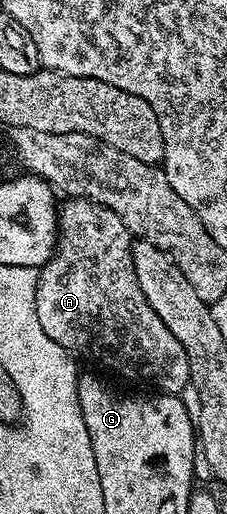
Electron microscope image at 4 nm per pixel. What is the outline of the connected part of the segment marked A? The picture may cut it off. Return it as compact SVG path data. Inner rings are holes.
M70 197L65 202L57 212L58 236L54 255L38 273L36 315L40 317L44 333L75 357L91 355L110 371L143 379L150 386L147 388L155 392L181 396L191 386L188 353L184 353L184 345L172 337L172 329L156 317L156 309L152 309L148 297L144 297L144 289L140 289L134 268L135 240L129 229L112 209L96 201Z

